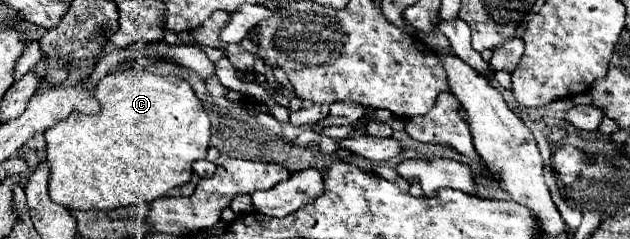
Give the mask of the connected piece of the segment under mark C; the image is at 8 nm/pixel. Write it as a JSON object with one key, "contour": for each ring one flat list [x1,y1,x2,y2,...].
{"contour":[[131,67,131,69,125,69,125,71,115,71,115,73,109,73,107,77,103,77,97,87,95,87,95,99,101,101,103,105,103,111,99,115,81,115,81,113,71,113,65,121,59,121,55,127,51,127,47,133,45,133,45,141,47,141,47,151,45,151,45,157,51,165,51,181,49,181,49,195,55,203,67,207,67,209,83,209,83,211,89,211,89,209,101,209,101,211,109,211,109,209,117,209,119,207,127,207,133,205,139,205,141,203,151,203,159,197,163,197,169,189,173,187,181,187,185,183,191,181,191,175,193,175,193,161,199,161,199,159,205,159,207,155,207,149,209,149,209,137,211,137,211,123,209,123,209,117,201,105,201,101,197,99,195,91,191,89,191,85,177,77,177,75,157,75,157,73,151,73,147,69,141,69,141,67]]}

